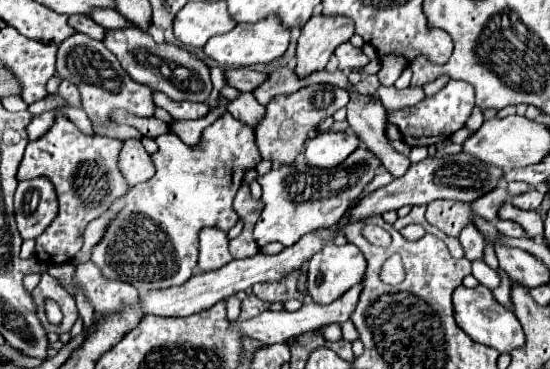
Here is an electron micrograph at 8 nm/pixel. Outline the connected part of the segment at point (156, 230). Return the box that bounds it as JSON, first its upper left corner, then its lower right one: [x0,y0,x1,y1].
[92,111,262,293]

